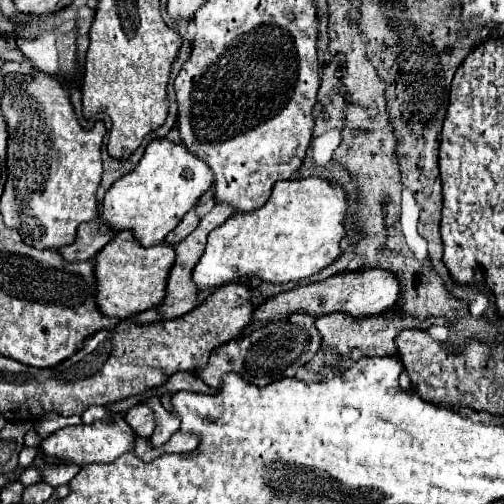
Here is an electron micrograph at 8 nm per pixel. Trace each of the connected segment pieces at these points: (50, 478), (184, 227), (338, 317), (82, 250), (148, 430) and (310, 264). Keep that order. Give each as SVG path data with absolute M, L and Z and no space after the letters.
M39 449L35 459L33 459L33 467L41 473L41 481L51 485L51 487L59 487L59 485L65 485L73 479L73 475L81 469L77 465L47 465L43 461L43 451Z
M193 207L193 209L181 219L181 223L165 237L165 243L167 243L167 245L177 245L183 237L187 237L187 235L197 227L197 223L199 223L199 217L197 217L197 209Z
M331 313L315 321L317 331L321 333L321 349L333 349L339 353L343 359L359 361L363 357L385 357L385 355L395 355L395 337L403 329L415 329L421 327L421 321L415 317L399 317L397 313L379 313L379 315L369 315L363 319L353 319L345 317L343 313Z
M99 219L91 221L91 223L85 223L77 229L77 237L71 245L65 245L61 249L57 249L57 253L65 259L65 261L71 261L71 263L77 263L77 261L89 261L95 257L97 251L101 251L111 237L105 237L101 233L97 233L97 227L99 227Z
M137 405L137 407L129 409L129 411L125 413L125 421L129 423L129 427L131 427L137 435L141 435L141 437L145 437L145 439L149 439L151 433L153 433L153 429L155 429L153 411L151 411L149 407L145 407L145 405Z
M317 177L279 181L263 209L245 217L229 217L209 233L201 261L193 269L197 291L207 293L225 283L253 277L277 285L319 273L341 253L345 211L347 195L339 185Z

